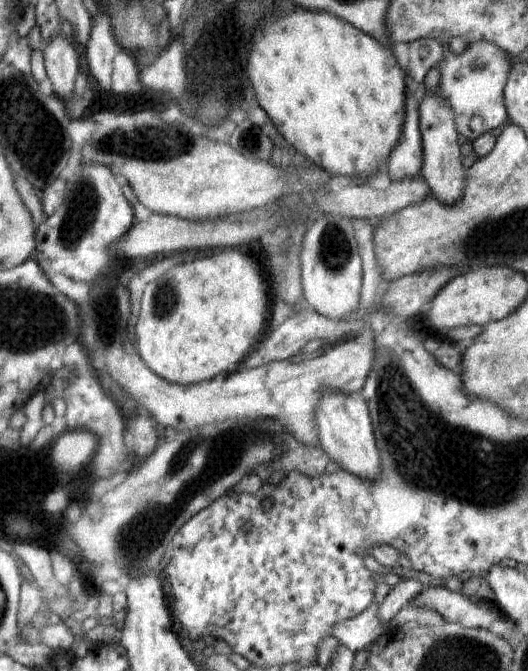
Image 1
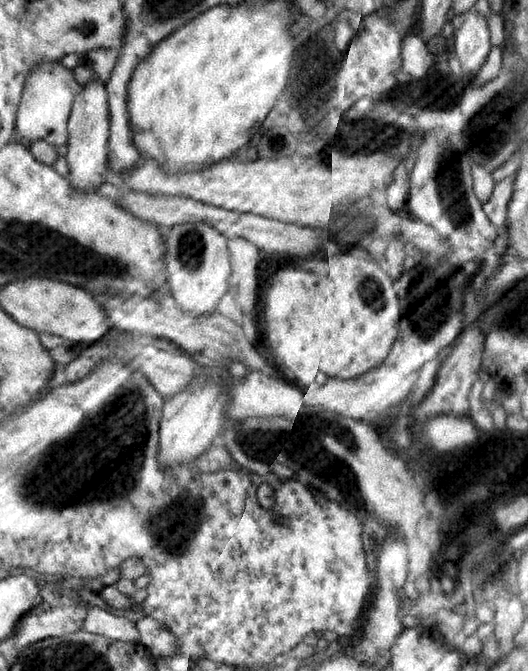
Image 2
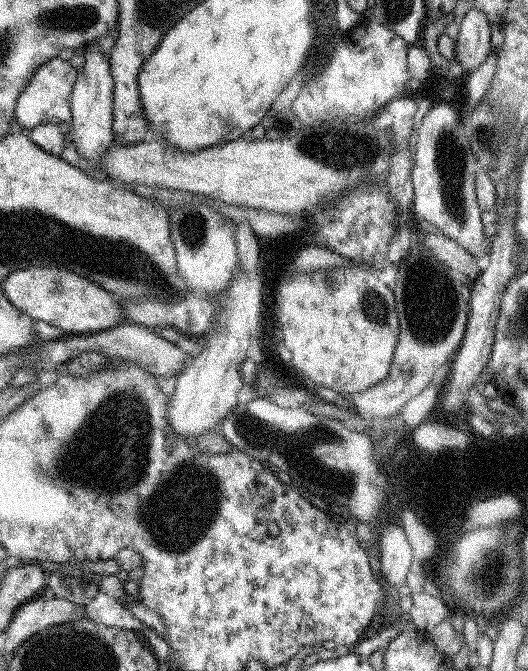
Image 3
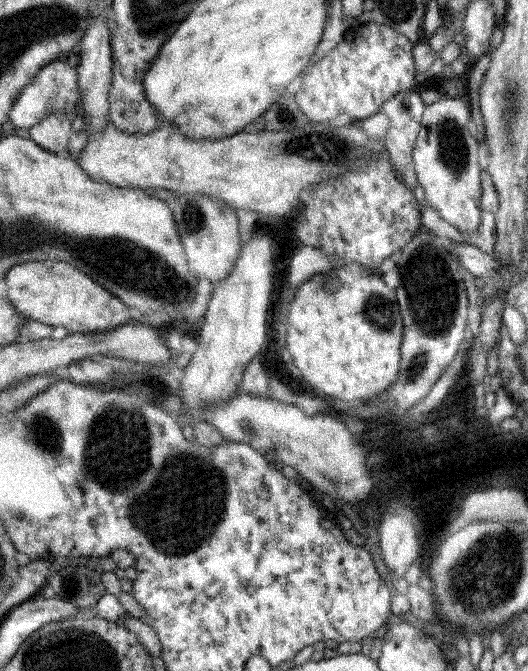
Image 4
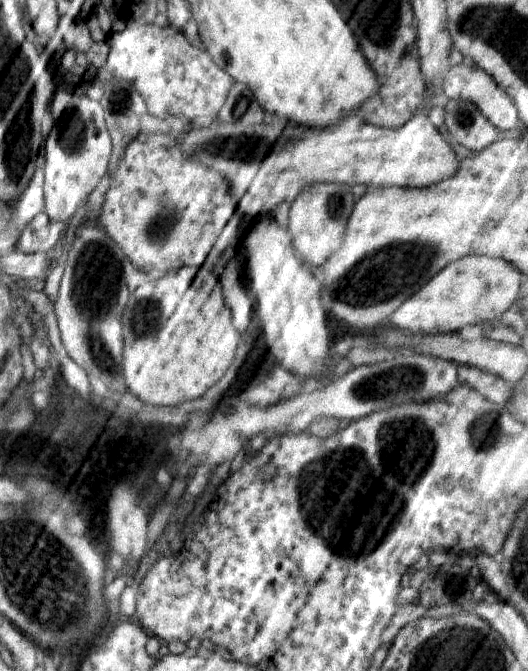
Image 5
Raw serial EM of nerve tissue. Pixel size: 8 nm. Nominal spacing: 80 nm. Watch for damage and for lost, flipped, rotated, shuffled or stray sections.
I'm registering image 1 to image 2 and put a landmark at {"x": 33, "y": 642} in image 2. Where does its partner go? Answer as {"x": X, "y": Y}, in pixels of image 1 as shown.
{"x": 491, "y": 632}

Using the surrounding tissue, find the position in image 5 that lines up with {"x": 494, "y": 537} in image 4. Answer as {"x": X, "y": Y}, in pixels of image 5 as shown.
{"x": 33, "y": 537}

